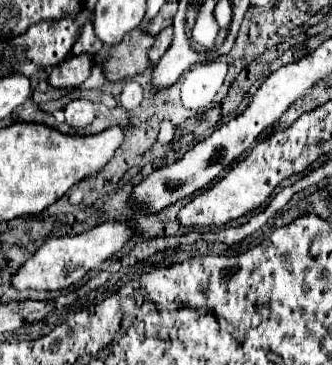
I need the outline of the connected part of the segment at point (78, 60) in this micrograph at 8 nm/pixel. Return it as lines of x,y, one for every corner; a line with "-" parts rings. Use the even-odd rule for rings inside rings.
75,55
67,57
61,65
55,65
49,75
49,85
55,89
73,89
85,83
91,75
93,57
91,55

